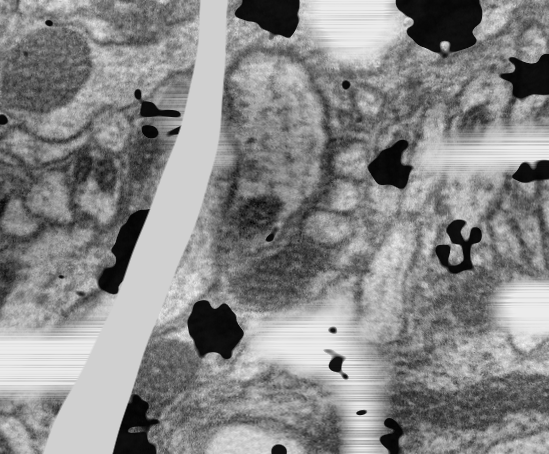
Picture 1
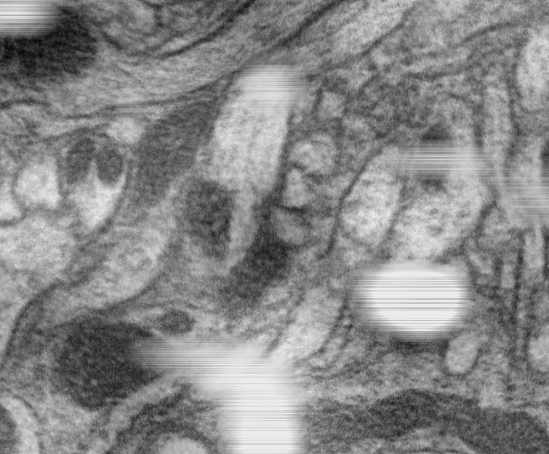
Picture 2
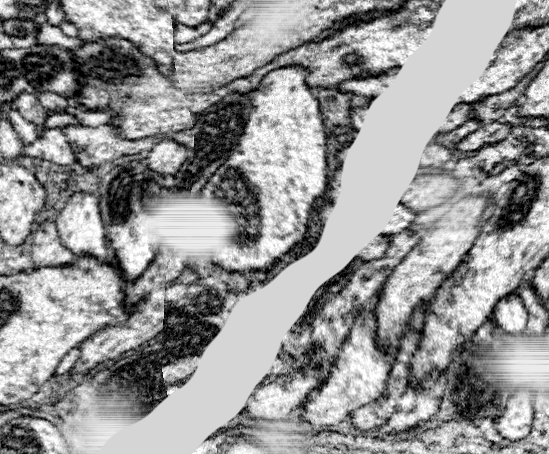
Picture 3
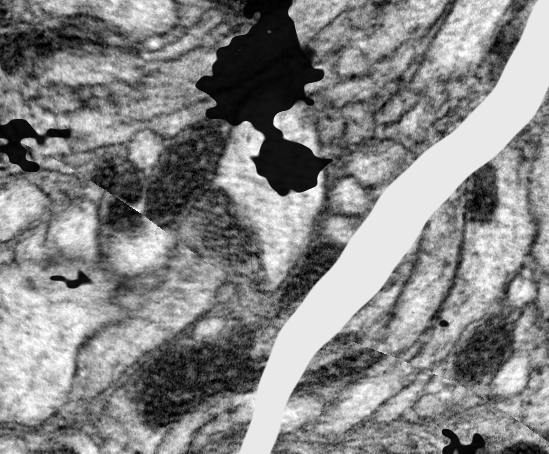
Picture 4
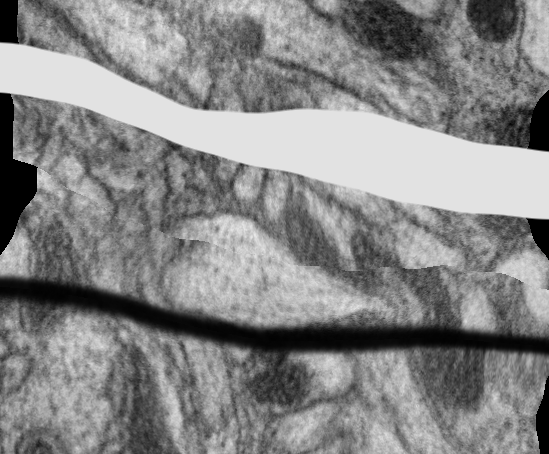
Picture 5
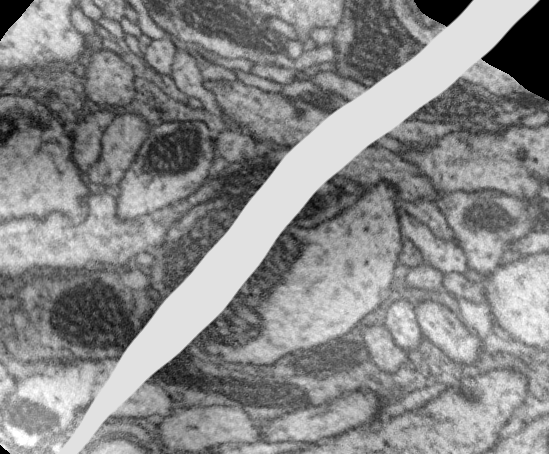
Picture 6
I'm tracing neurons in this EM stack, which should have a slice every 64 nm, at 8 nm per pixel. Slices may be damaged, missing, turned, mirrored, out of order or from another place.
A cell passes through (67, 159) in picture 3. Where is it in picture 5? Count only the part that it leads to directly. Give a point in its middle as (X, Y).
(223, 445)

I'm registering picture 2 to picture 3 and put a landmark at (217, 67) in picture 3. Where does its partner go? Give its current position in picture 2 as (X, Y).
(174, 79)

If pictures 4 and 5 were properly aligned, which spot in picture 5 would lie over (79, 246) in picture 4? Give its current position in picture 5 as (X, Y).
(311, 417)

